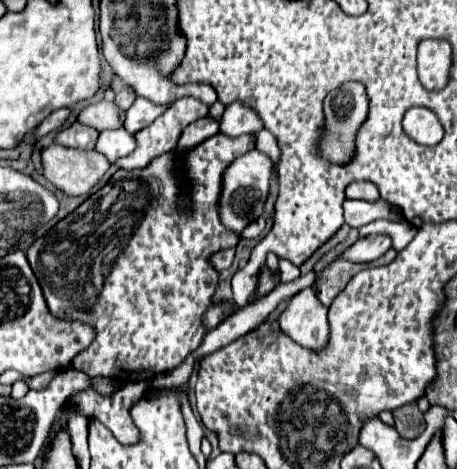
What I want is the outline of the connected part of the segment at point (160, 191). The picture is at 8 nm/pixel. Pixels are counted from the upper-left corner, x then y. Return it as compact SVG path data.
M215 134L213 138L205 140L201 146L197 146L197 150L191 150L189 154L185 154L185 178L189 178L189 182L193 182L193 214L181 214L177 210L177 196L181 192L181 182L177 182L177 174L171 174L171 164L173 164L173 156L171 154L163 154L159 158L155 158L149 166L145 168L137 168L137 170L117 170L111 180L99 188L95 194L91 194L75 212L67 214L63 220L59 220L43 238L37 238L29 250L27 250L27 260L43 288L45 300L49 310L53 312L53 316L59 318L67 318L67 320L79 320L79 322L87 322L97 330L97 338L91 342L91 346L77 354L77 358L73 358L73 366L75 370L81 370L89 376L107 376L107 378L117 378L121 382L149 382L153 376L173 370L175 366L179 366L185 356L189 352L193 352L203 336L205 336L205 328L201 326L201 314L205 312L205 306L209 306L213 290L217 286L217 272L209 266L207 258L223 248L231 248L239 242L239 236L233 234L231 230L225 230L225 226L221 226L221 220L217 218L217 194L221 194L221 174L223 170L229 166L229 162L233 162L237 156L249 152L253 148L253 136L245 134L245 136L237 136L237 138L227 138L223 134Z

